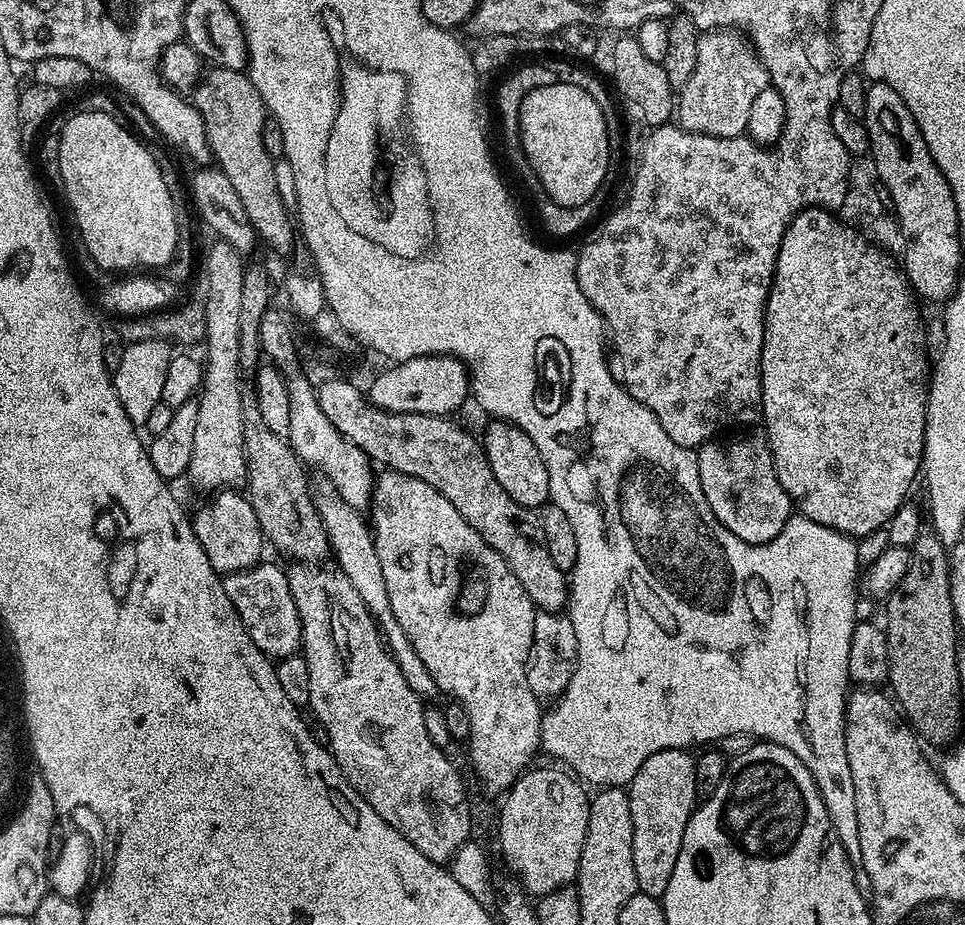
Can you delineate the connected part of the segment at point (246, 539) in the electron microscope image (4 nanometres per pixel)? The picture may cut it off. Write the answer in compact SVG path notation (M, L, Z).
M220 490L205 508L200 508L196 516L191 517L192 535L198 538L200 550L206 554L208 567L213 568L217 574L231 574L234 572L245 572L247 568L253 568L261 559L260 551L266 548L264 531L260 529L258 514L254 506L248 501L247 495L236 493L236 490Z

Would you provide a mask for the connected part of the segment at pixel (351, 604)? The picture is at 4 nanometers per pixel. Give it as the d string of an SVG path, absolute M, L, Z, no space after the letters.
M293 563L287 569L288 585L290 594L294 596L294 606L300 615L300 643L302 645L302 655L306 658L306 670L310 674L310 694L308 695L307 707L312 708L314 715L320 719L320 724L324 727L324 732L328 735L327 747L330 749L331 759L335 760L337 768L342 770L344 779L353 792L360 795L361 800L365 800L368 806L375 810L376 814L384 819L385 824L391 826L393 832L400 832L426 858L430 858L432 863L441 866L447 865L455 856L457 850L465 847L469 843L468 835L472 832L472 808L468 805L468 792L464 789L464 780L460 777L458 769L452 765L452 760L447 755L445 749L434 746L430 742L430 734L426 734L426 718L424 717L425 701L410 686L406 686L406 678L402 678L402 670L398 670L398 662L388 651L382 633L373 619L368 608L363 604L362 598L358 596L358 591L350 584L350 579L339 570L331 570L328 566L313 566L311 564Z

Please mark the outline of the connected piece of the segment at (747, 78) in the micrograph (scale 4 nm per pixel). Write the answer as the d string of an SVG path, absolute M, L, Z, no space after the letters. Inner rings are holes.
M735 29L703 32L698 40L694 72L676 100L677 123L688 132L737 139L747 131L750 109L769 84L768 72L743 33Z

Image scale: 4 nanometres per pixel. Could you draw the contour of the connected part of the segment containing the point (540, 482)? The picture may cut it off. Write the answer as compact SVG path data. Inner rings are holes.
M493 419L492 425L482 435L484 457L490 462L490 470L494 470L494 478L498 478L498 486L514 498L522 506L539 510L550 500L550 474L546 470L546 462L542 462L542 454L538 454L538 446L519 428L507 420Z

